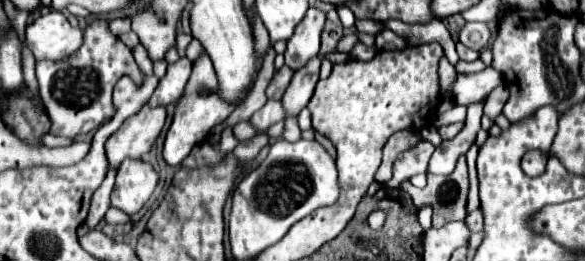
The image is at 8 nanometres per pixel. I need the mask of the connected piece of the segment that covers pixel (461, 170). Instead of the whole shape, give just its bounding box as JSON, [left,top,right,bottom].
[401,155,469,229]

